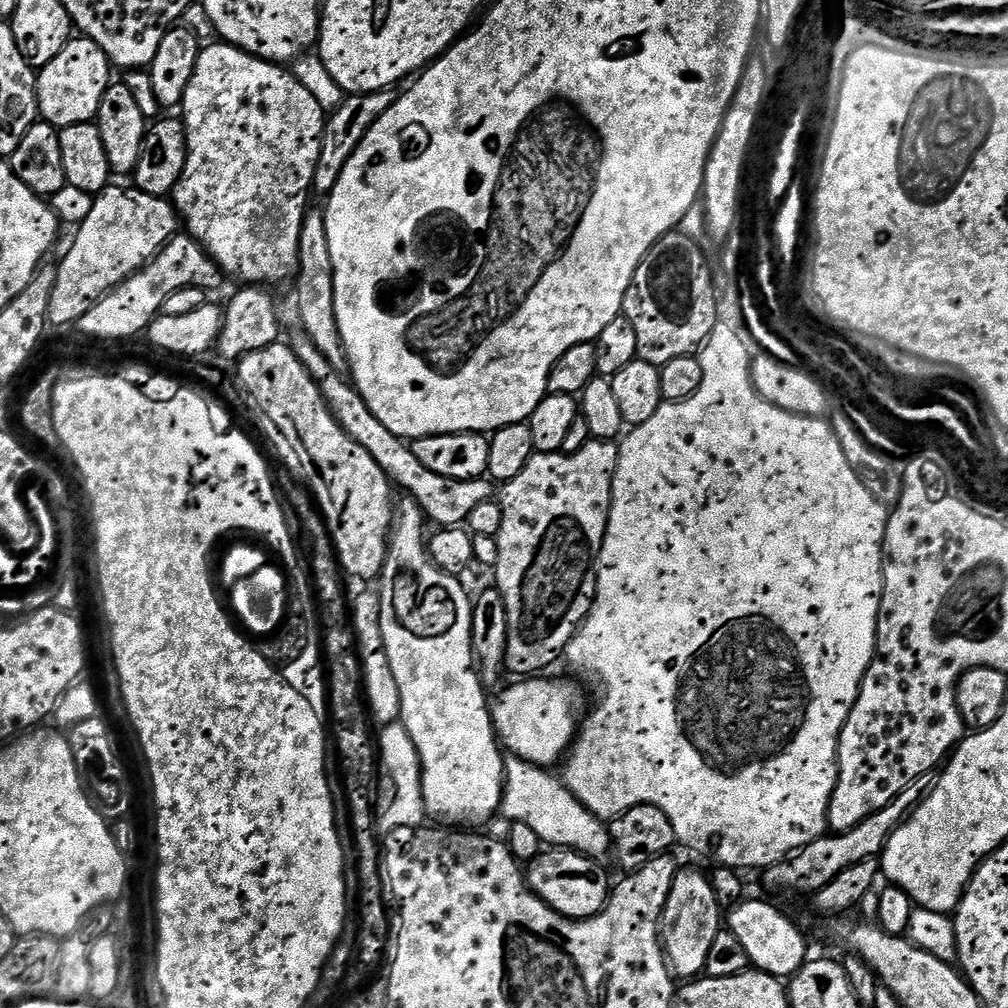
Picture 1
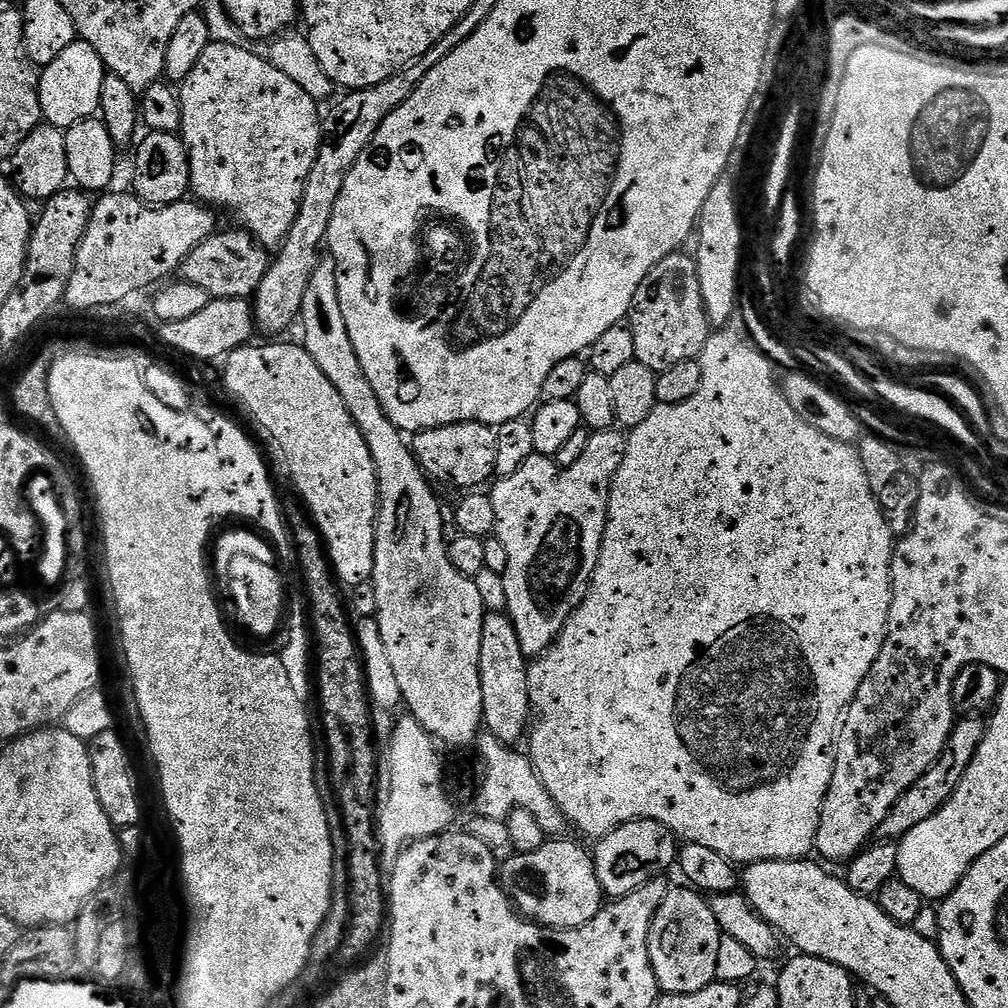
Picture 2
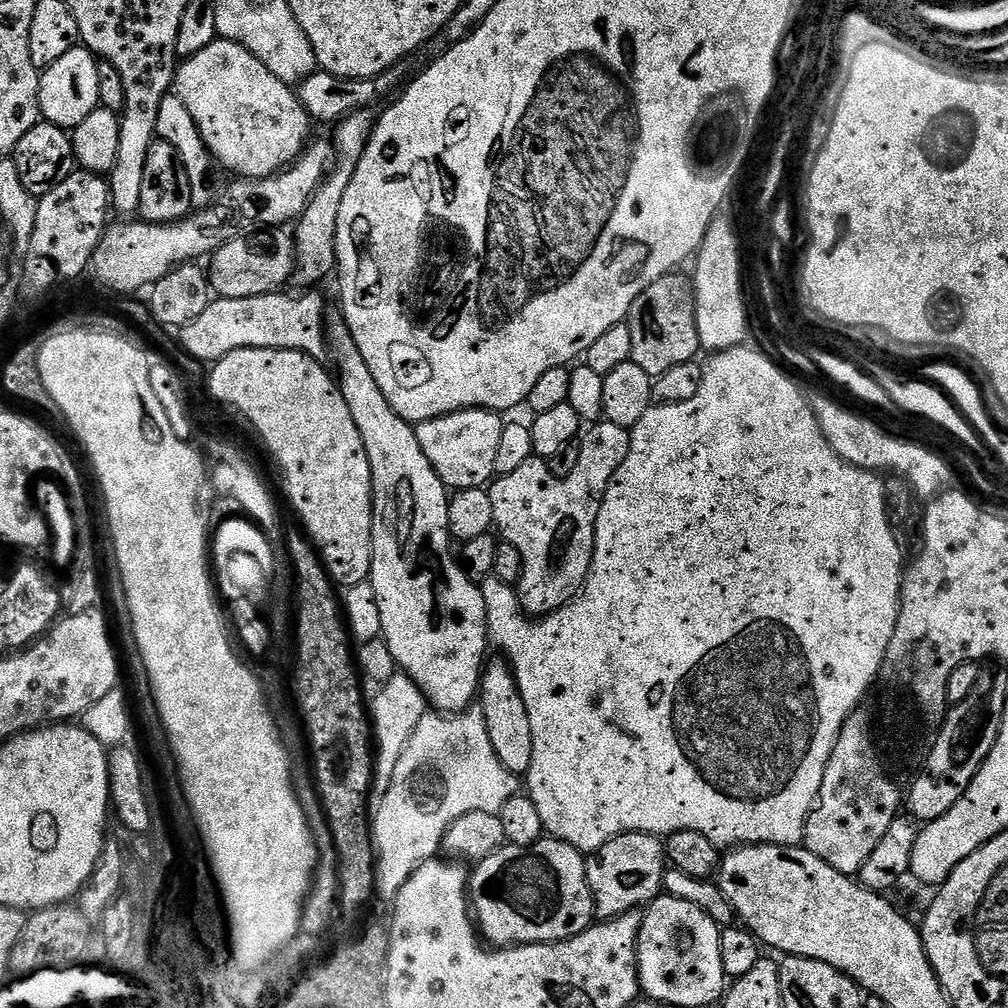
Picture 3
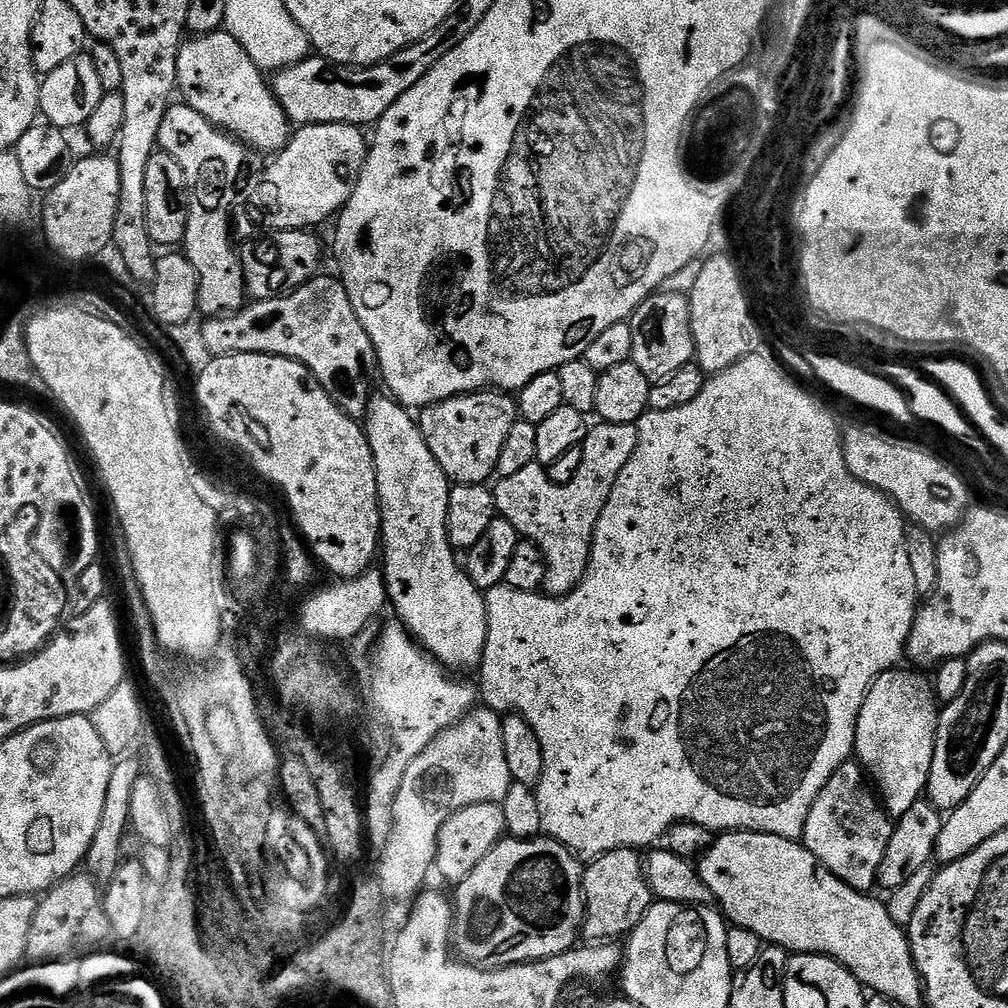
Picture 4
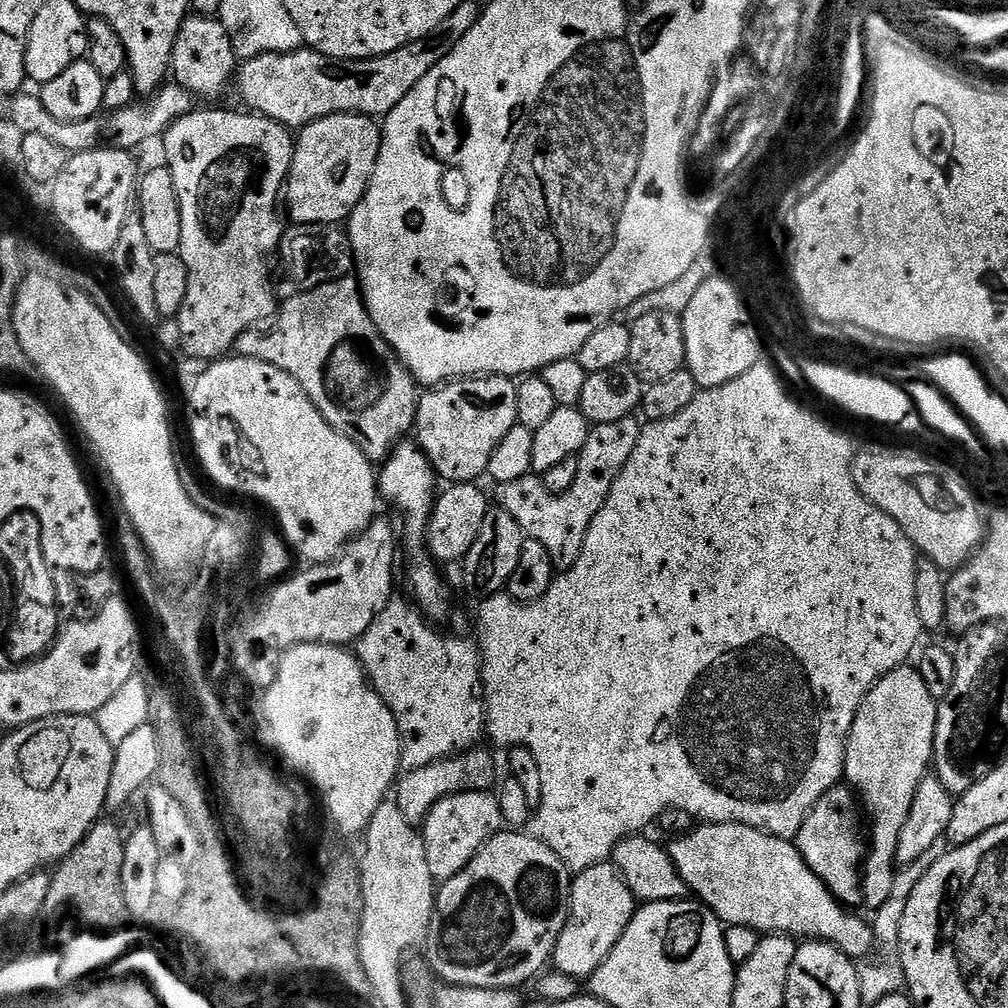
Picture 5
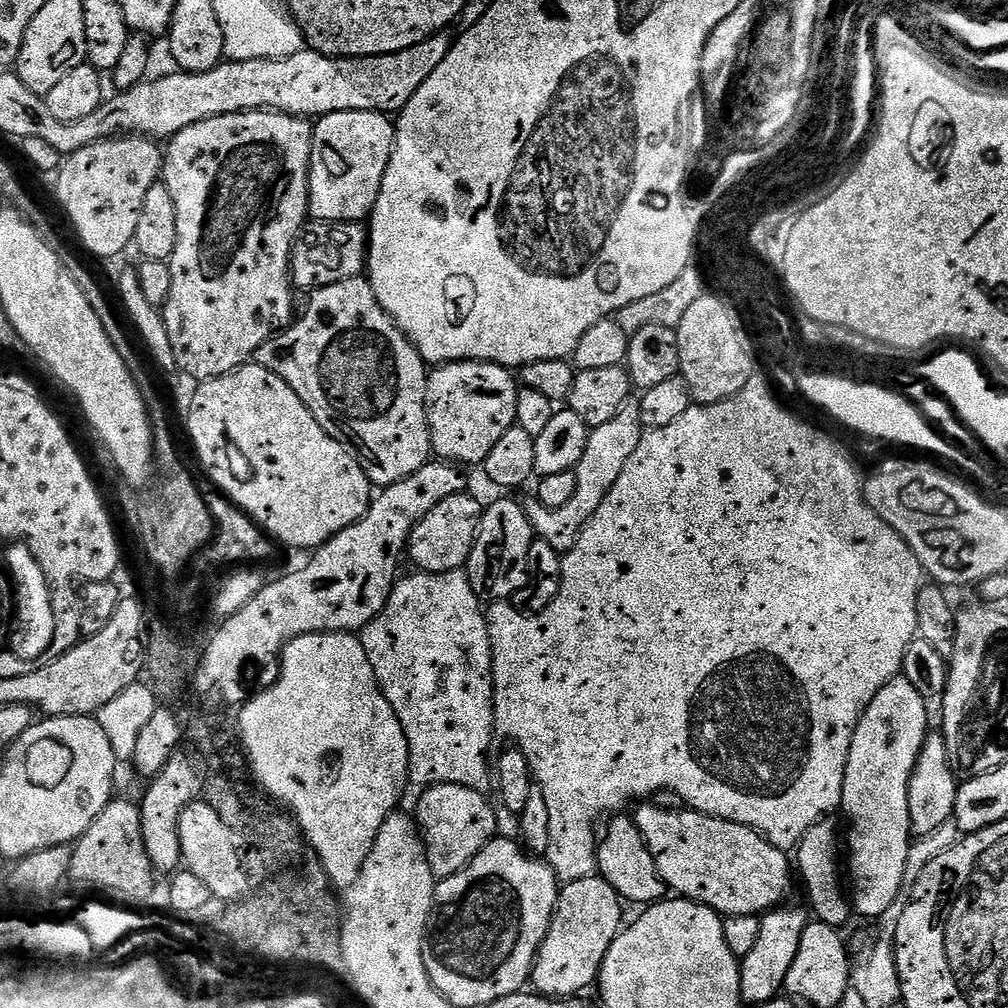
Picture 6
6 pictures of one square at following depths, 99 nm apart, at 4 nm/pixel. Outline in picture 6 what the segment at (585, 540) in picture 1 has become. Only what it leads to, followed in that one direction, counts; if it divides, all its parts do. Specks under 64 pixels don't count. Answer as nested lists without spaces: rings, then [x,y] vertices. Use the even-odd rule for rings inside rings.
[[[629,402],[625,408],[618,410],[618,414],[610,418],[610,422],[591,429],[586,442],[586,454],[582,454],[582,462],[578,462],[574,469],[578,478],[578,490],[574,490],[574,498],[570,498],[566,506],[558,506],[558,510],[550,510],[534,498],[523,501],[524,512],[532,523],[533,533],[539,539],[550,542],[550,546],[554,546],[554,550],[561,554],[569,552],[578,542],[580,531],[584,529],[594,510],[598,510],[598,506],[602,506],[602,502],[610,494],[614,482],[622,478],[622,466],[626,466],[630,454],[638,450],[638,442],[644,437],[645,431],[640,406],[636,402]]]

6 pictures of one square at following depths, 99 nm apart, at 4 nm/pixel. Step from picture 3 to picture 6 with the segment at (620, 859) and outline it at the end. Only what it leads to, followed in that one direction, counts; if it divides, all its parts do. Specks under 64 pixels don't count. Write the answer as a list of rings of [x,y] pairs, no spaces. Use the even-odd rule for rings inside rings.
[[[599,874],[564,884],[556,903],[556,913],[552,915],[552,925],[532,967],[531,987],[539,995],[549,998],[576,998],[584,994],[591,984],[593,987],[600,975],[602,962],[625,923],[623,907],[625,905],[614,886]]]

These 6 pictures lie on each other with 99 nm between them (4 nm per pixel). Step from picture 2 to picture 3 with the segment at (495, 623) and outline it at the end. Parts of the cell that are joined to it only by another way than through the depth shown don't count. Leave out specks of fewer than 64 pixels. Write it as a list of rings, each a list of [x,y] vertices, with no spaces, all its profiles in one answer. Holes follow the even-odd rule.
[[[503,658],[495,659],[489,659],[482,669],[478,707],[486,718],[486,730],[490,730],[490,746],[494,746],[498,762],[502,762],[506,770],[520,778],[528,773],[530,758],[534,758],[534,733],[530,730],[530,714],[526,714],[526,702],[522,702],[512,667]]]

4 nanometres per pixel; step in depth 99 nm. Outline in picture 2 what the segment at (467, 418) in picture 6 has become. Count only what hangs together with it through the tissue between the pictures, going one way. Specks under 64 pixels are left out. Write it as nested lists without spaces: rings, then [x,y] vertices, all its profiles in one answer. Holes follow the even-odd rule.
[[[462,422],[441,428],[428,428],[411,437],[410,447],[424,475],[437,485],[449,484],[452,488],[460,488],[459,490],[476,490],[484,486],[484,483],[487,485],[496,476],[496,433],[489,425]]]

